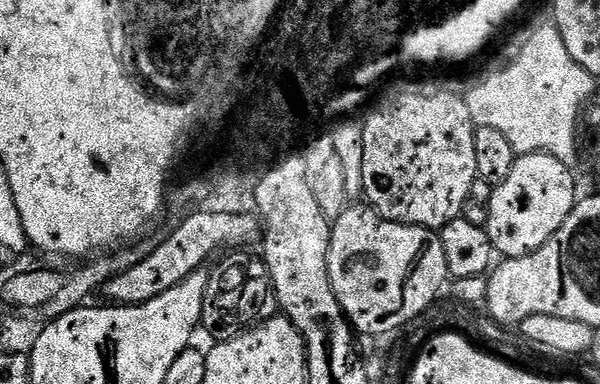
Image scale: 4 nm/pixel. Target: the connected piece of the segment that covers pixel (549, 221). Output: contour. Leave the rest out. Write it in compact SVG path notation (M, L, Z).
M545 152L516 157L514 170L510 170L506 182L493 188L490 198L488 237L501 257L513 260L529 256L564 225L578 203L572 171L569 165L558 162L558 158Z

